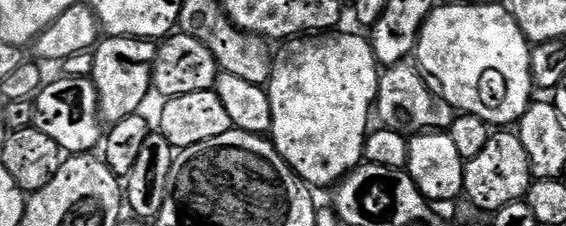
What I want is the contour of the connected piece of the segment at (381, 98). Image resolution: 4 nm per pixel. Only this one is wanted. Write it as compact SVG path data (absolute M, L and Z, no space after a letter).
M409 61L389 65L382 73L374 105L381 125L395 132L415 134L427 131L447 131L456 117L456 111L446 100L428 88L419 69Z

